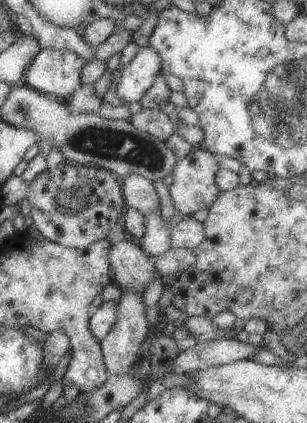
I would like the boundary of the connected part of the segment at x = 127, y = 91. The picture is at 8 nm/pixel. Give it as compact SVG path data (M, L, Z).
M149 44L139 47L136 56L125 66L117 84L118 96L127 103L138 104L143 92L146 92L161 72L161 58Z

